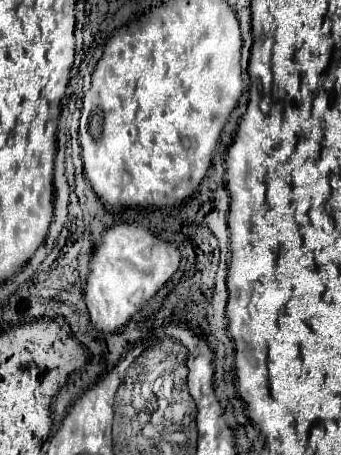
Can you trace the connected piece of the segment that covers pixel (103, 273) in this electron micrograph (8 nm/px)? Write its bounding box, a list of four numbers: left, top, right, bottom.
[85,221,179,333]

